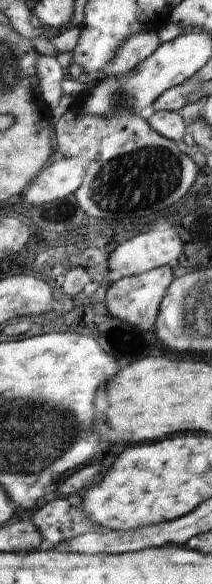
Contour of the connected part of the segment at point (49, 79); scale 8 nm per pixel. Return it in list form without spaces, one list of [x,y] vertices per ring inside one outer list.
[[[39,54],[37,69],[49,107],[59,107],[63,101],[64,93],[61,83],[65,81],[65,74],[68,73],[68,69],[63,68],[57,56],[44,54]]]

